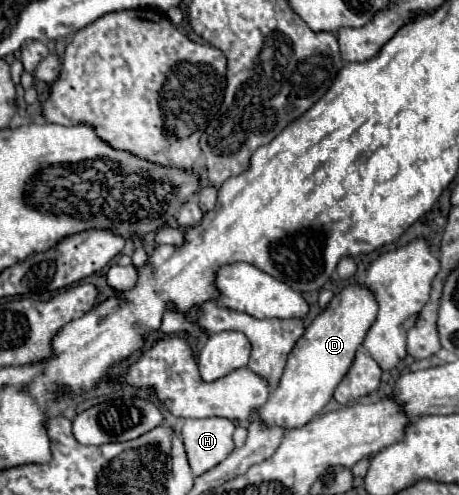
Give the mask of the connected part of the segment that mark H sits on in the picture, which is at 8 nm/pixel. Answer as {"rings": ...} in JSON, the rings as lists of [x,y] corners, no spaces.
{"rings":[[[227,418],[185,420],[181,436],[195,476],[215,468],[215,464],[223,462],[235,450],[233,430],[235,424]]]}

